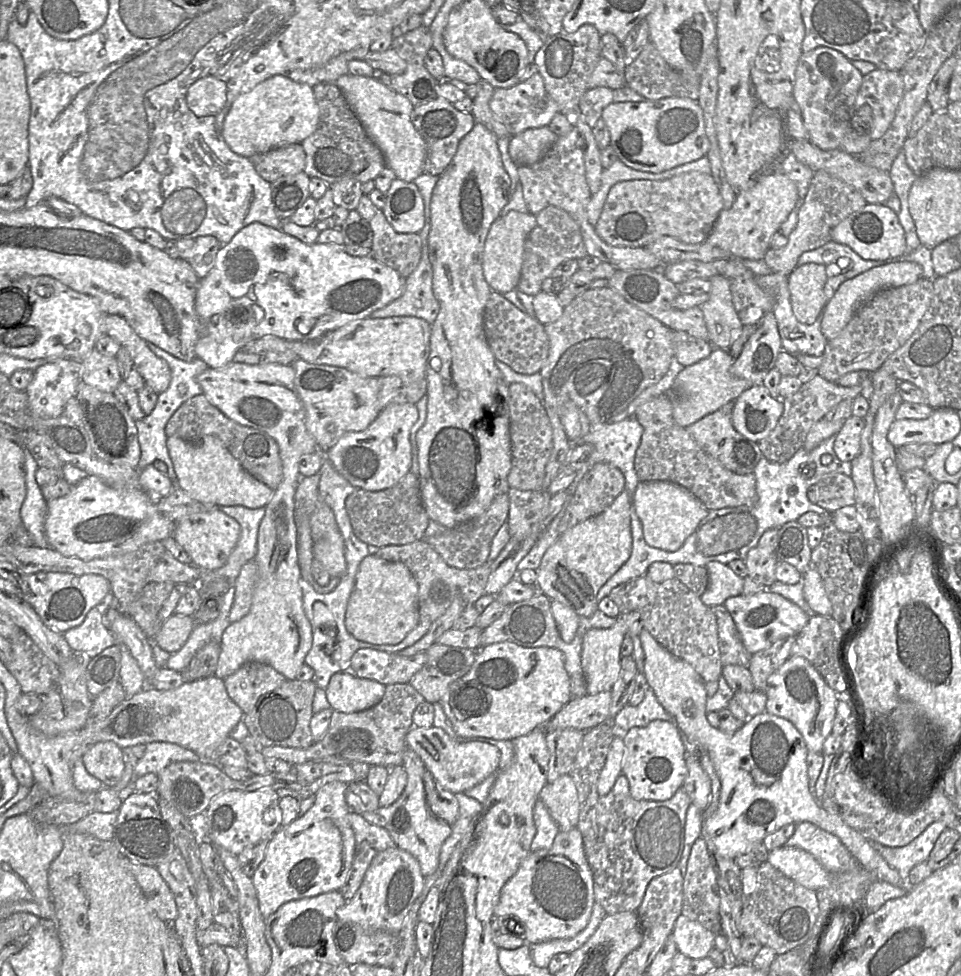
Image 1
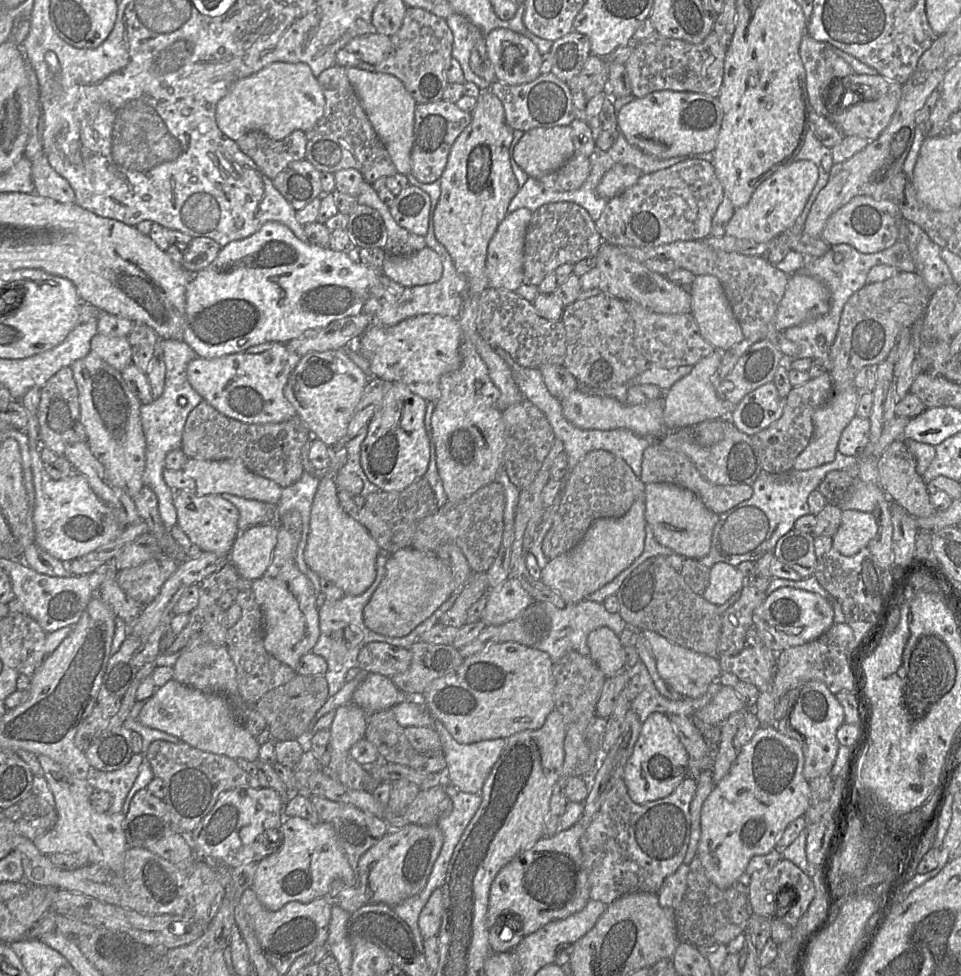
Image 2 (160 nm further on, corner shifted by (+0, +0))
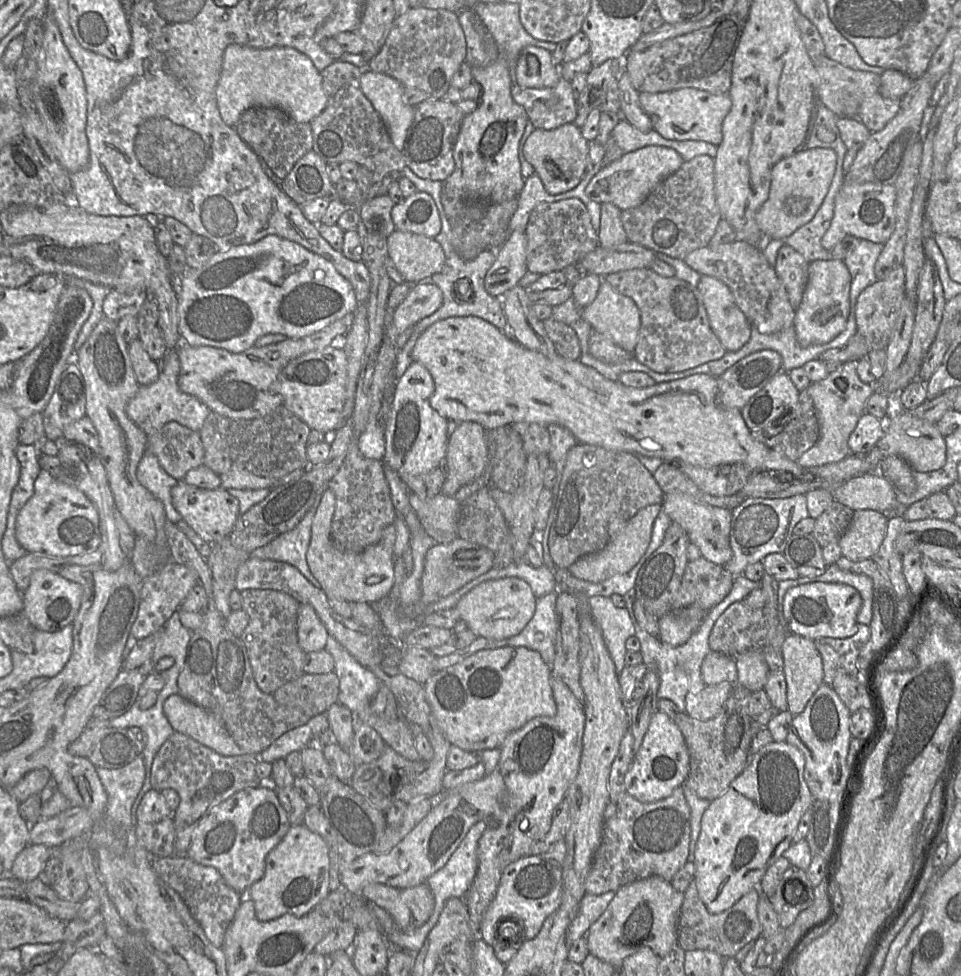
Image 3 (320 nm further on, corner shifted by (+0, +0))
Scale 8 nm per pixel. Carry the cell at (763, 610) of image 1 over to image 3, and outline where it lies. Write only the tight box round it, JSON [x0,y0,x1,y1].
[783,582,862,640]

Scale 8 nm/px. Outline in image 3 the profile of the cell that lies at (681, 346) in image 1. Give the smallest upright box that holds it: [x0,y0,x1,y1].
[603,267,726,373]

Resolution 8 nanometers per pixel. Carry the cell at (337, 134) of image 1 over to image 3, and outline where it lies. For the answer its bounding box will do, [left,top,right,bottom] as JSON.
[310,60,406,188]

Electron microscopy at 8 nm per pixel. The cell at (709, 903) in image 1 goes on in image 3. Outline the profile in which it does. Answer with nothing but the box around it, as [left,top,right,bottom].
[678,879,763,958]

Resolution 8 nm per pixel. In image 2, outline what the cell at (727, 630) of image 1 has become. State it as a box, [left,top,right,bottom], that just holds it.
[718,626,778,692]

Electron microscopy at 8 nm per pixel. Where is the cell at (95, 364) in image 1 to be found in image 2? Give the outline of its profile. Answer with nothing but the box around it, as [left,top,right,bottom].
[90,334,132,371]

